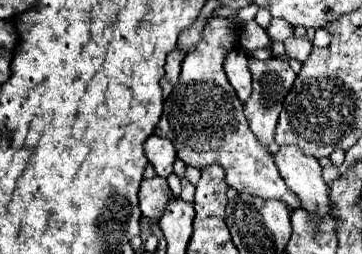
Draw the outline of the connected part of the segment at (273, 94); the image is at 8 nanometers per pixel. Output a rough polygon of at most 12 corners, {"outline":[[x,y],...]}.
{"outline":[[283,59],[249,61],[245,117],[269,147],[295,73]]}

